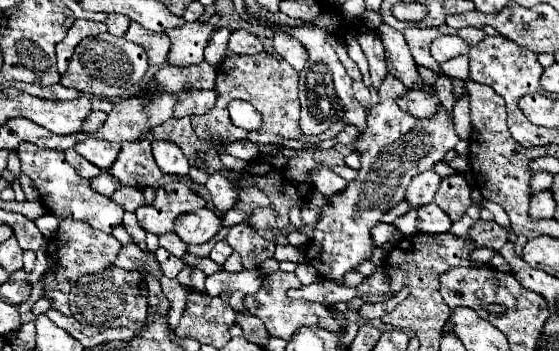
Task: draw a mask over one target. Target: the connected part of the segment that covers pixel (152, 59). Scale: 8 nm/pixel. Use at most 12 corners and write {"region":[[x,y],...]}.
{"region":[[130,22],[124,38],[146,48],[150,66],[162,66],[170,52],[164,32]]}

